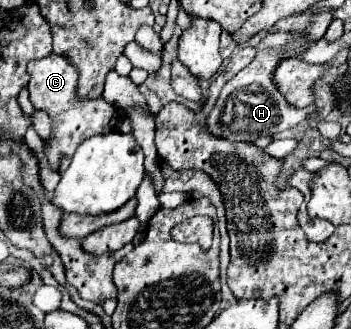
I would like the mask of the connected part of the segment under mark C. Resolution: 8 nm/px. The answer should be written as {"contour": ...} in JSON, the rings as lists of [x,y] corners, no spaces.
{"contour":[[[52,53],[44,59],[38,61],[30,61],[28,65],[28,73],[30,73],[30,83],[28,83],[28,91],[30,91],[30,101],[36,109],[48,111],[48,115],[54,121],[54,139],[44,143],[44,151],[48,155],[48,161],[52,165],[52,169],[58,169],[58,161],[64,155],[72,155],[74,149],[78,149],[78,145],[86,139],[86,137],[94,137],[94,135],[102,135],[102,133],[110,133],[118,127],[118,111],[116,107],[108,105],[102,97],[98,99],[80,99],[76,95],[76,83],[78,83],[78,69],[70,65],[68,59]]]}

